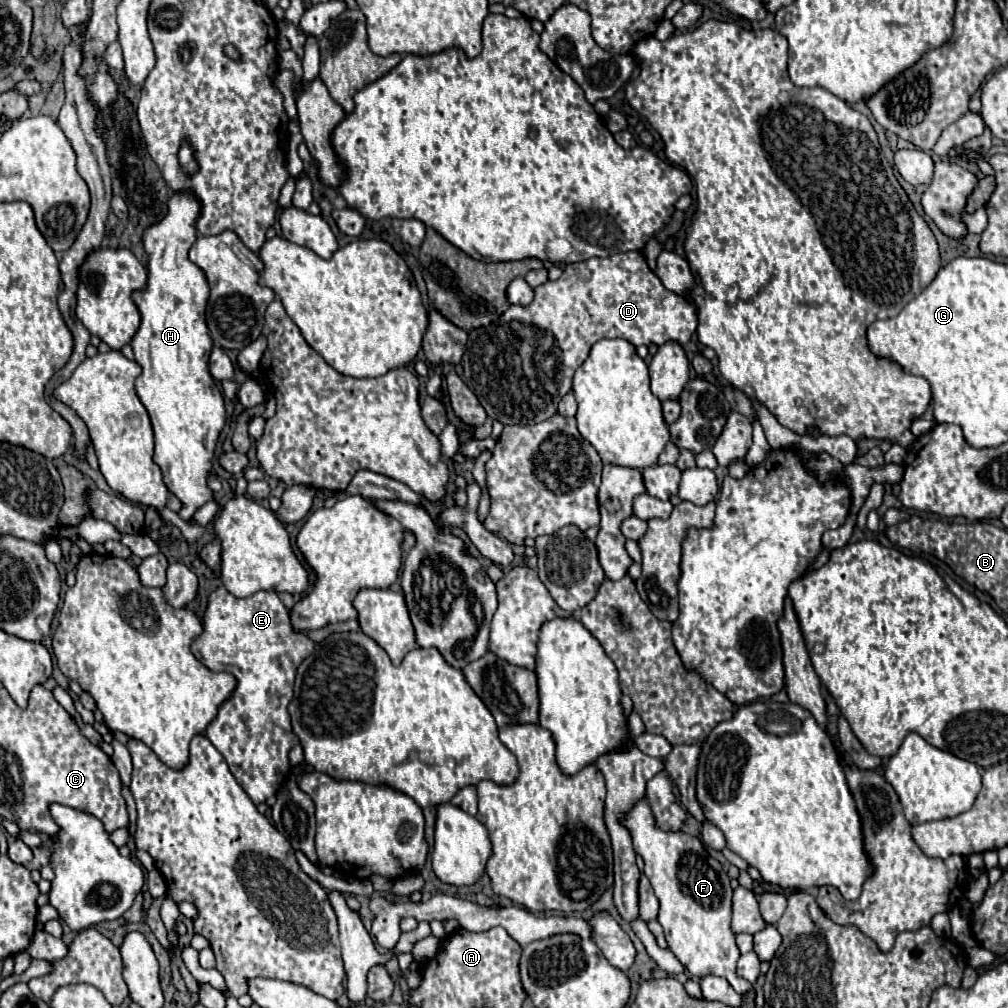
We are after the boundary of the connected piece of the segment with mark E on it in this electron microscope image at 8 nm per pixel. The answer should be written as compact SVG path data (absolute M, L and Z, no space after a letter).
M225 586L209 594L207 610L203 616L203 632L191 644L191 652L213 672L229 672L235 676L237 686L233 694L219 706L217 716L205 730L205 736L223 754L229 764L231 774L249 794L255 804L271 798L289 774L289 750L299 744L291 730L291 718L287 704L293 698L293 680L299 664L313 652L315 644L307 634L295 634L289 620L289 610L279 600L277 592L257 592L249 598L235 598L225 590Z

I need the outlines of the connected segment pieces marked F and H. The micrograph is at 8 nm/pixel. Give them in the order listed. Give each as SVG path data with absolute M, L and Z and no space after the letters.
M643 796L623 816L621 824L633 838L635 852L645 862L655 896L659 898L659 924L663 926L669 950L681 960L691 976L703 978L709 974L727 978L740 995L751 990L751 983L735 974L739 948L731 932L731 886L723 866L709 856L703 842L685 832L663 832L655 826L649 800Z
M189 190L173 192L167 200L167 212L157 222L145 228L143 232L143 248L149 256L147 260L147 284L143 290L133 292L133 302L141 314L141 326L131 340L131 348L137 364L143 372L135 380L135 390L143 406L151 416L151 424L155 430L155 464L163 472L163 480L173 496L183 502L179 516L189 520L199 506L211 500L213 492L207 488L207 476L213 462L215 442L225 426L225 404L215 380L209 374L209 354L213 348L213 340L209 336L209 328L205 324L205 306L209 298L209 282L205 272L197 268L187 256L189 248L197 240L197 218L201 212L201 202Z

